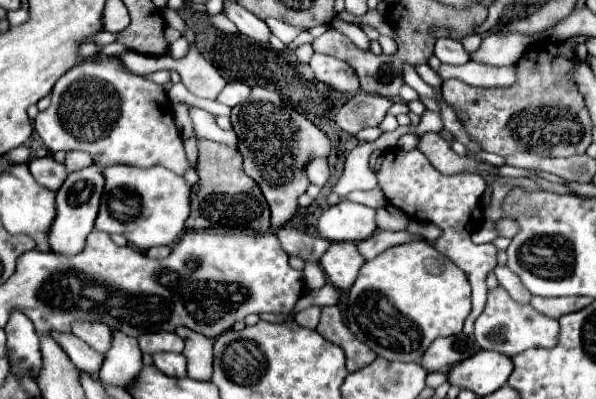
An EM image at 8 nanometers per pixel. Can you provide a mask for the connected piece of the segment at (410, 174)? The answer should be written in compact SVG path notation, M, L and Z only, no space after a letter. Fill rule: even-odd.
M397 147L390 148L385 152L383 158L381 168L377 172L376 177L379 188L383 190L387 202L391 206L407 212L407 216L411 216L415 220L437 224L443 230L443 236L439 240L435 240L433 246L441 254L451 258L467 274L467 280L471 282L471 288L473 288L473 310L467 316L465 328L463 328L463 334L471 336L473 334L473 322L483 312L485 302L487 302L485 278L497 264L497 248L492 243L476 245L469 238L471 230L483 218L481 196L483 196L487 184L485 184L485 180L481 176L475 176L475 174L463 174L463 176L439 174L439 170L435 169L426 156L418 149L407 152ZM443 202L445 204L449 202L449 208L431 210L431 206L439 206Z

